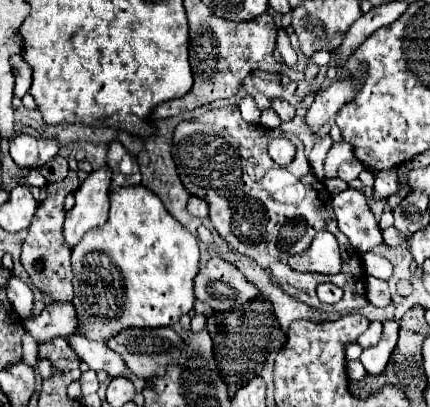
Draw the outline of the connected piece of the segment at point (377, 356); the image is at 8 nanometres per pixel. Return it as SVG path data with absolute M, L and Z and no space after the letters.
M393 318L385 320L383 322L383 336L381 336L381 340L377 344L373 344L373 346L363 350L359 360L361 360L361 364L365 366L365 370L369 374L379 376L385 370L385 366L389 362L389 356L391 356L395 344L397 344L397 330L399 330L399 322L397 320L393 320Z

